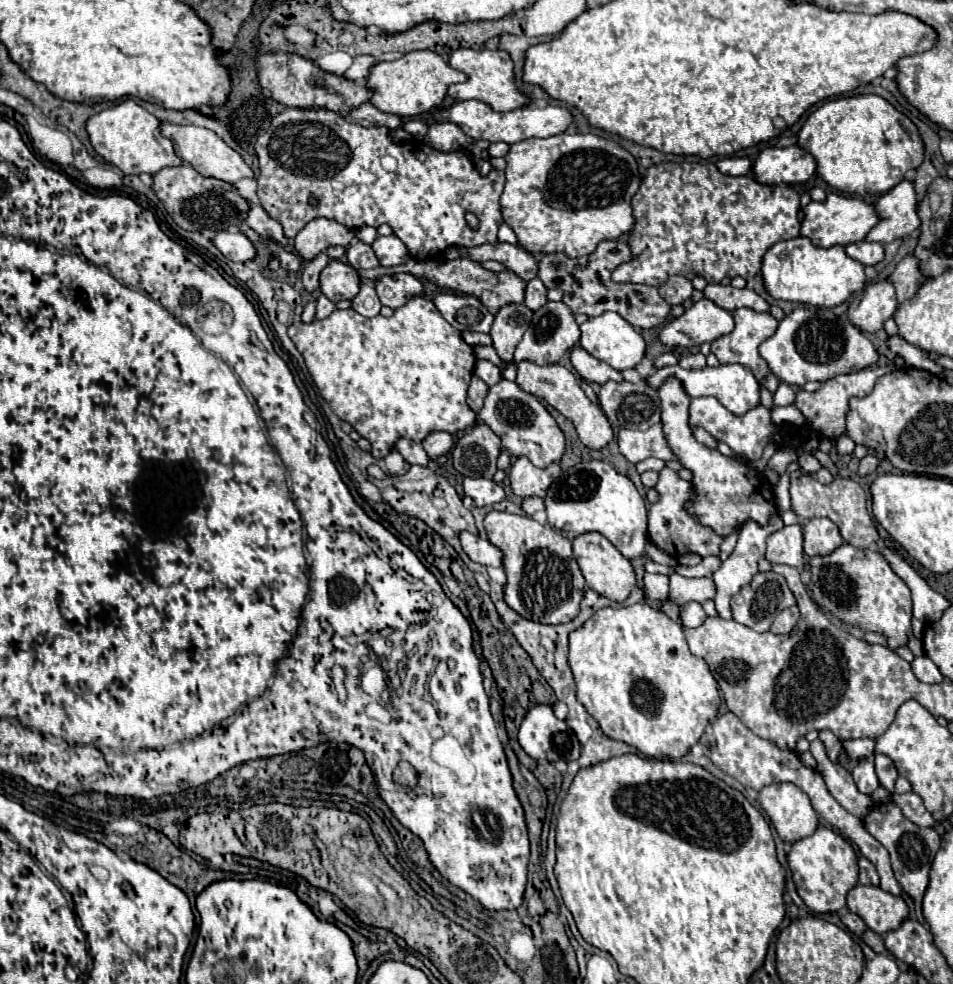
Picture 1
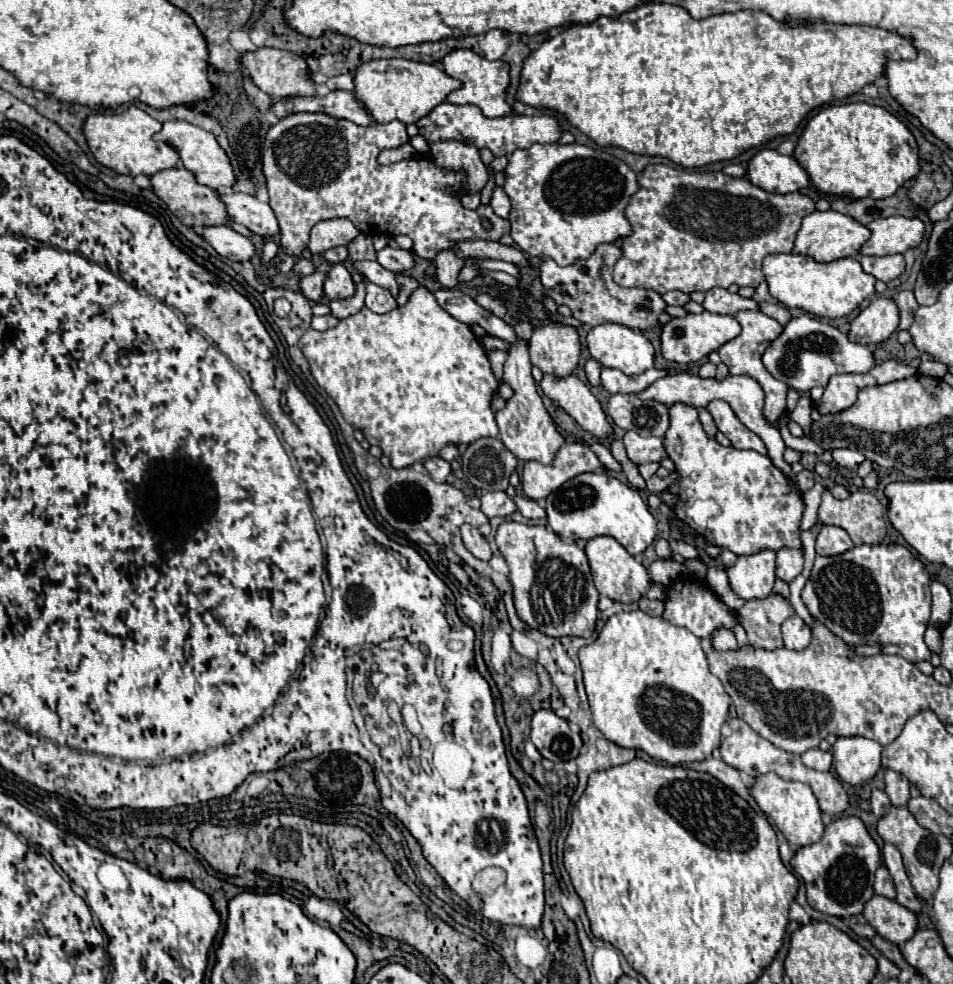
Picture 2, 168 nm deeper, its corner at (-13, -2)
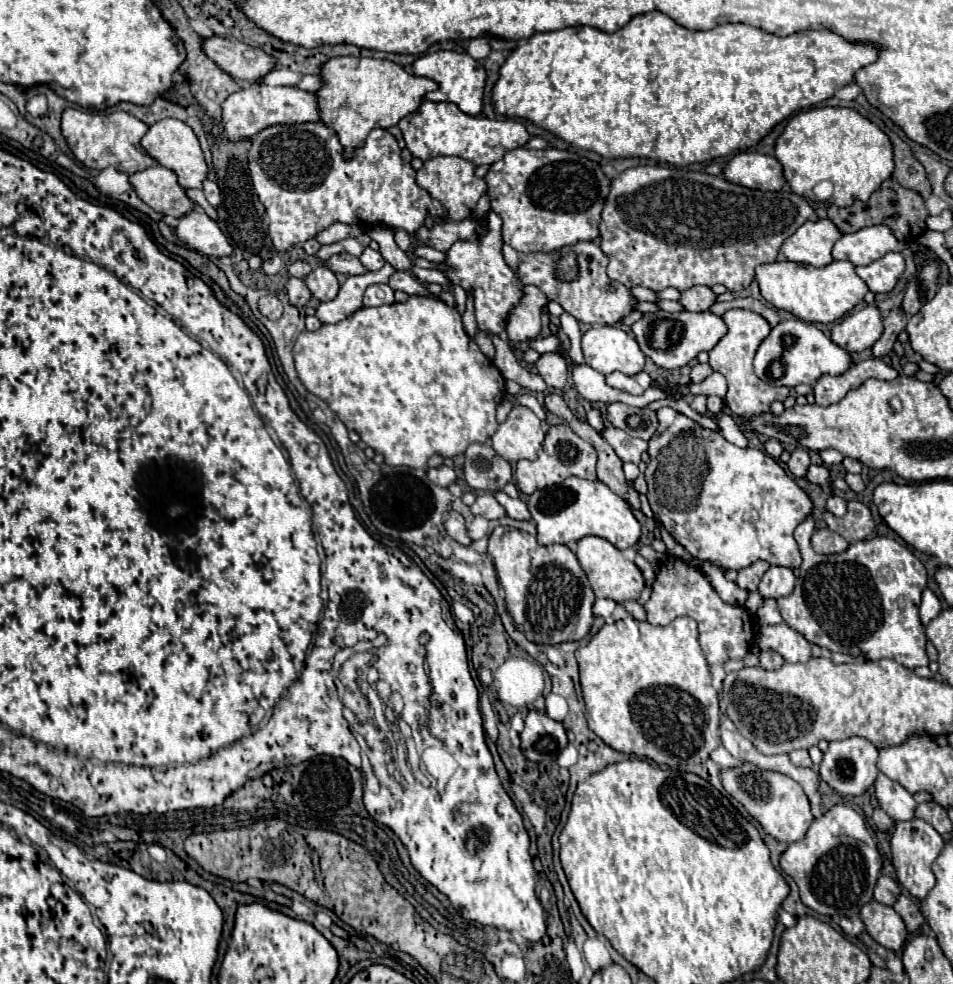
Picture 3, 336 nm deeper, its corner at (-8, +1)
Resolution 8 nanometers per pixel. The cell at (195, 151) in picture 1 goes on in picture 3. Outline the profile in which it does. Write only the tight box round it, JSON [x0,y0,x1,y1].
[142,119,208,189]

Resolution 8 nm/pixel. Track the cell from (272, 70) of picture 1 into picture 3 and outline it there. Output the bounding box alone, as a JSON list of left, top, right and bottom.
[204,37,276,83]

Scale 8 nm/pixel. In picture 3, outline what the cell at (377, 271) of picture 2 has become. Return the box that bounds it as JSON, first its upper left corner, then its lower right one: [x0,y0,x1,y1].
[326,255,368,275]

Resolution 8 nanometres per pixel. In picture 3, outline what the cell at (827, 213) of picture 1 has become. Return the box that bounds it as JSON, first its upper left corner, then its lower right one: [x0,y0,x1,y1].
[778,219,840,267]

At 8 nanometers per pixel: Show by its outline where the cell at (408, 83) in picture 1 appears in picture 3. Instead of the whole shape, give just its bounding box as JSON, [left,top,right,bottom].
[316,57,438,157]

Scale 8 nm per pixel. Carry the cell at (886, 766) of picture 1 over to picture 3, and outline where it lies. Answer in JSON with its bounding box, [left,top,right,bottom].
[876,773,916,821]

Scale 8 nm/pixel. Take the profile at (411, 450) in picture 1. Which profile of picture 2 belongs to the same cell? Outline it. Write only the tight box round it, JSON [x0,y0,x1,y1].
[423,456,451,482]

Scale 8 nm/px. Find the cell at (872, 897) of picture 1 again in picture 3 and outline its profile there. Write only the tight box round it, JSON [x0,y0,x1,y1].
[860,901,908,951]

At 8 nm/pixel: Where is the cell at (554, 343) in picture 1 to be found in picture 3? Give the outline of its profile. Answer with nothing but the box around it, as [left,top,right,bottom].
[536,353,568,389]

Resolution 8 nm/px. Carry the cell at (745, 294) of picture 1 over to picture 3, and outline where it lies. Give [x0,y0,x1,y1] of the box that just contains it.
[680,287,716,311]

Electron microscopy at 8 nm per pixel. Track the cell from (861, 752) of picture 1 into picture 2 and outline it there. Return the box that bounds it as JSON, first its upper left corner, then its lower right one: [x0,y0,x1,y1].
[831,738,883,788]

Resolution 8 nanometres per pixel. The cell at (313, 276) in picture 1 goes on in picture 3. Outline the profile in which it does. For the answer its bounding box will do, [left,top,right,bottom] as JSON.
[286,277,312,307]

